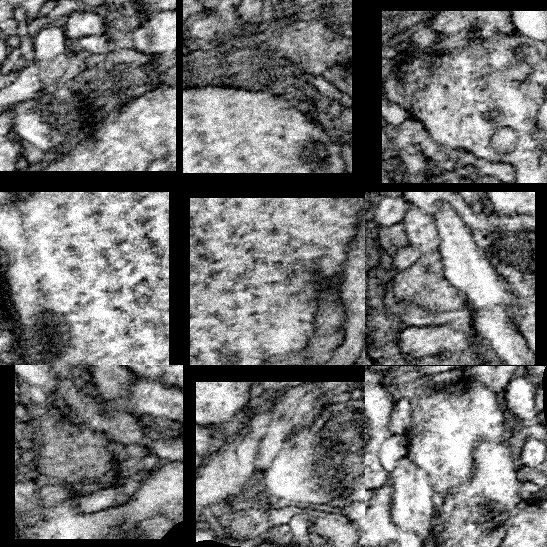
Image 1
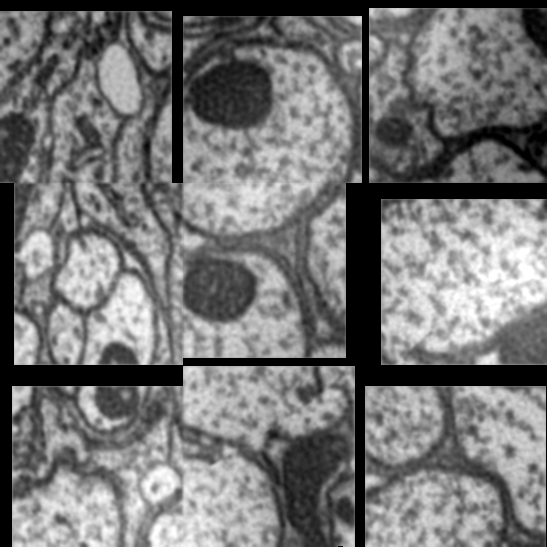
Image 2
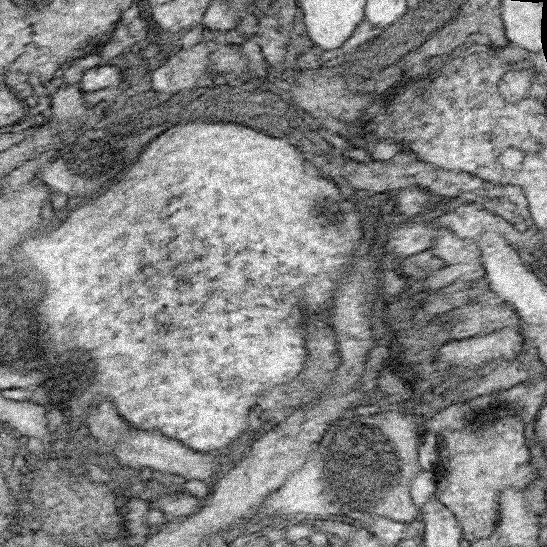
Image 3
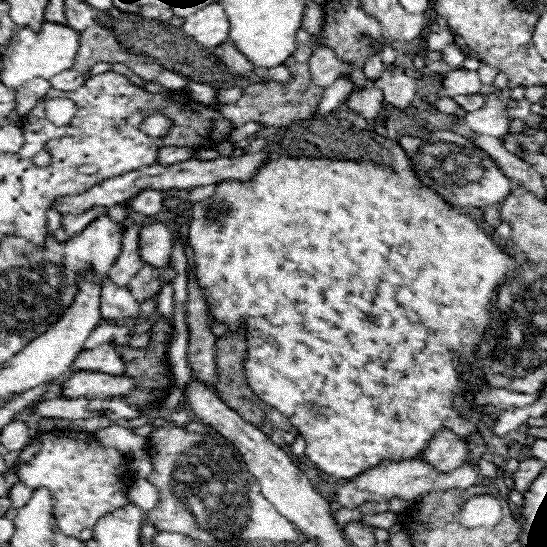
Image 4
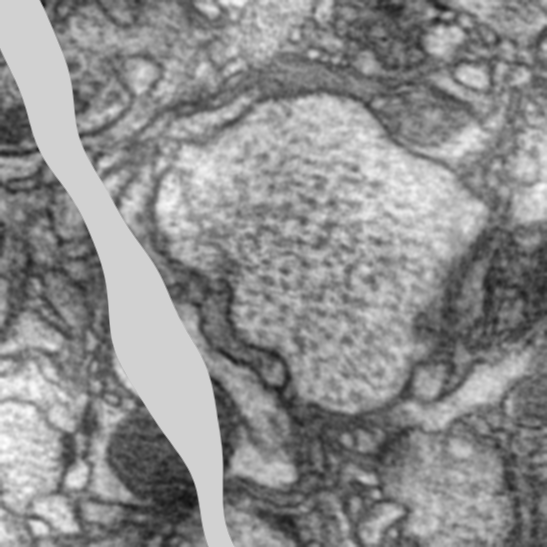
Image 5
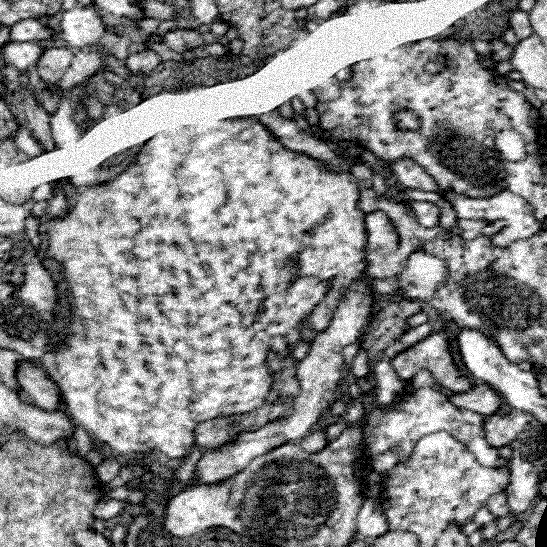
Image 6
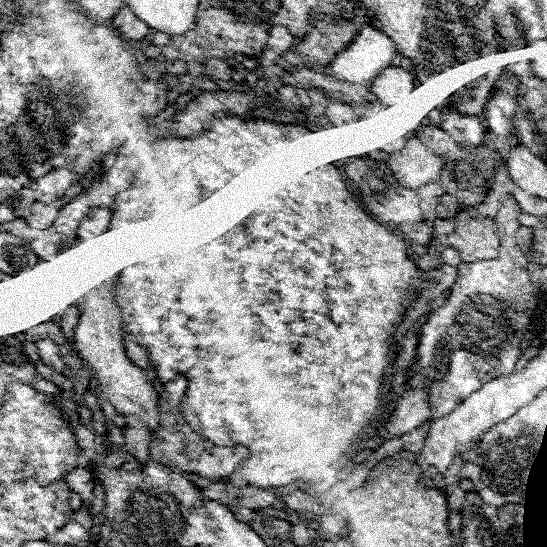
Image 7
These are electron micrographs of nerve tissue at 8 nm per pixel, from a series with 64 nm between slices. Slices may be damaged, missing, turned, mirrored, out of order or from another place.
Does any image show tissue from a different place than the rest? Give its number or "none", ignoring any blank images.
2

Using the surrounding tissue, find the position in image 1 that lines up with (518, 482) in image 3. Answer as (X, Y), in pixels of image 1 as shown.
(493, 439)

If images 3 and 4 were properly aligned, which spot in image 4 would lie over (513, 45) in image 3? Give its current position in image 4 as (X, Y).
(64, 75)

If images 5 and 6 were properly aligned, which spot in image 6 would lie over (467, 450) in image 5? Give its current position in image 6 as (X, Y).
(10, 464)

